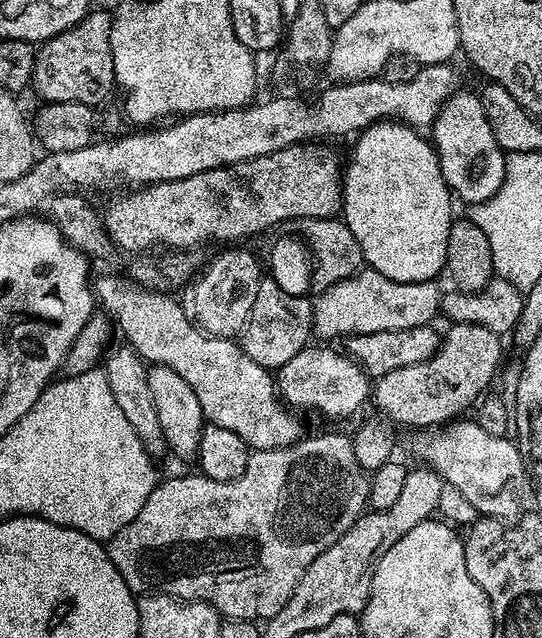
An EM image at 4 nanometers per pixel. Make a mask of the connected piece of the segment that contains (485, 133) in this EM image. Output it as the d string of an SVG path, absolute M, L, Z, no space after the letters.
M464 90L457 92L440 107L440 113L436 116L436 121L432 123L430 129L430 140L434 145L437 156L440 157L440 169L442 178L446 182L449 192L457 201L460 200L467 206L484 204L493 196L498 189L504 177L505 153L500 151L498 142L494 142L494 132L490 130L490 124L484 114L484 107L480 101L479 95L472 96Z

